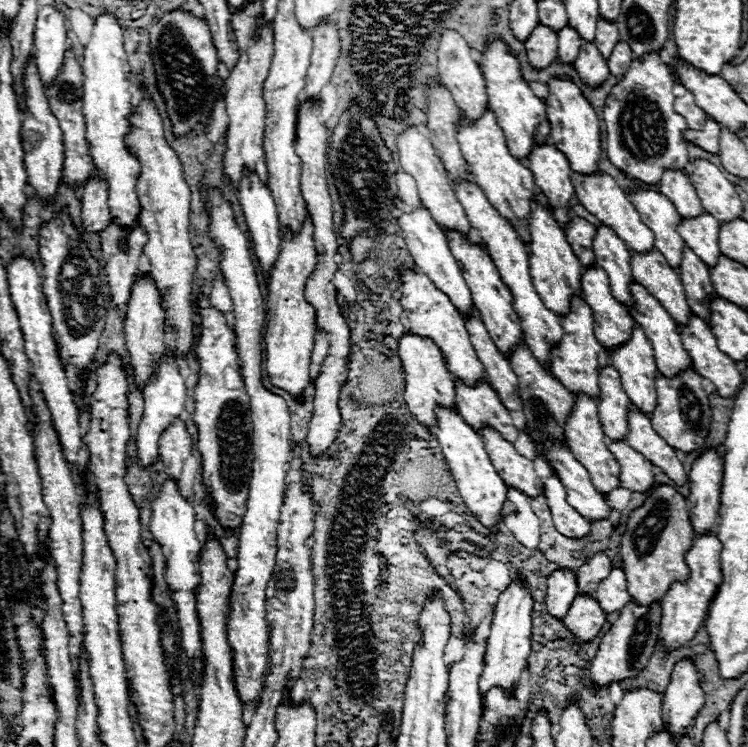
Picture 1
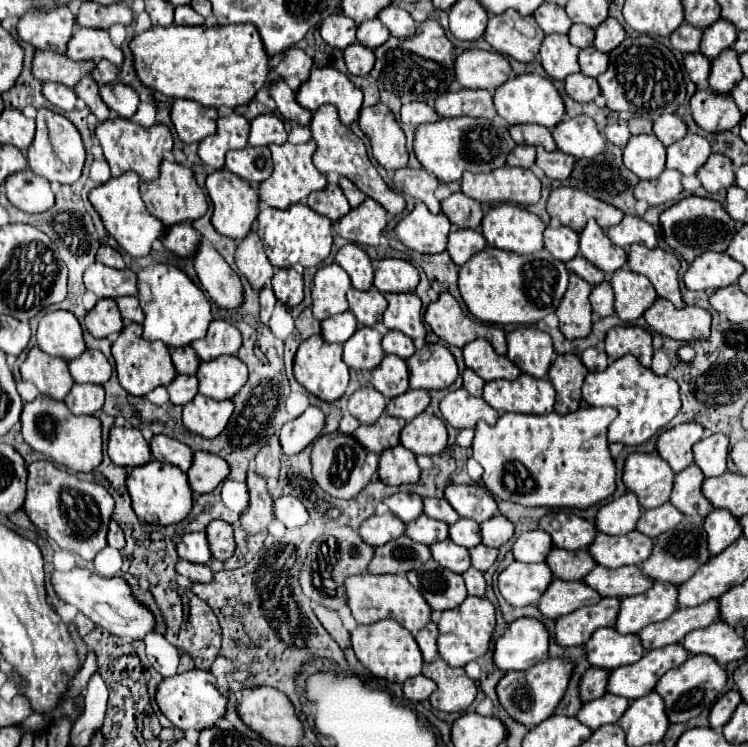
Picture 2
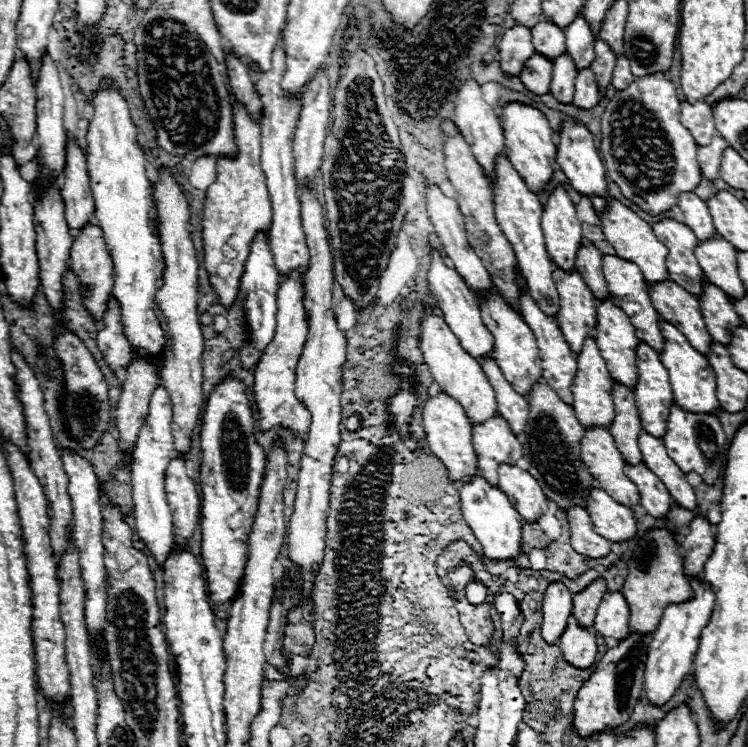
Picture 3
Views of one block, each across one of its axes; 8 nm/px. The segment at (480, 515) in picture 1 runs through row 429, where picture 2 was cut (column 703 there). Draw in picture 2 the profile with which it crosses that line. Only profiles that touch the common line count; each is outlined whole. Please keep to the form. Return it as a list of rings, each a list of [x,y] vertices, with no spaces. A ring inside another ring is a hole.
[[[712,434],[694,444],[694,462],[700,466],[706,478],[726,472],[728,438],[724,434]]]

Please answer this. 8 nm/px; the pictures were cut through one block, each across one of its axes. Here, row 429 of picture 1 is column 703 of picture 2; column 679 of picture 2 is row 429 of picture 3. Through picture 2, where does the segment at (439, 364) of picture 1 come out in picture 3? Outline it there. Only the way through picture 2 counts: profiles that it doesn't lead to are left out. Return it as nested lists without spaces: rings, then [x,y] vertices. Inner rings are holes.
[[[440,392],[438,396],[428,396],[428,400],[424,402],[424,408],[422,408],[422,422],[424,422],[428,446],[444,462],[450,482],[464,484],[464,480],[468,480],[468,476],[478,474],[478,458],[476,458],[474,446],[472,446],[472,426],[466,418],[462,406],[454,398],[450,398],[444,392]]]

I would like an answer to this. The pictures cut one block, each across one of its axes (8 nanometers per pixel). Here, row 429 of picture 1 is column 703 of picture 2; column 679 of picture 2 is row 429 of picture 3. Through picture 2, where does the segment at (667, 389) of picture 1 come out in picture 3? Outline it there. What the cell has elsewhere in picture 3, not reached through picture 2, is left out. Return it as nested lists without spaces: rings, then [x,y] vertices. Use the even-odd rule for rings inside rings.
[[[672,404],[670,416],[666,422],[666,434],[662,438],[664,446],[668,448],[668,456],[680,464],[682,472],[696,472],[704,484],[712,486],[720,478],[720,474],[726,470],[726,456],[728,456],[728,444],[726,434],[720,426],[720,420],[712,414],[690,414]]]

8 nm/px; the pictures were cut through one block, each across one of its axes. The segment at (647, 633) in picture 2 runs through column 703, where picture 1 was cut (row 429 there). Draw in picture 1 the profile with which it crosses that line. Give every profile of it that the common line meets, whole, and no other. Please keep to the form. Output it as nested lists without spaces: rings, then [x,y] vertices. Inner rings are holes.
[[[606,366],[600,370],[600,400],[598,412],[600,422],[610,440],[624,440],[628,434],[628,412],[632,412],[634,404],[622,388],[620,374]]]

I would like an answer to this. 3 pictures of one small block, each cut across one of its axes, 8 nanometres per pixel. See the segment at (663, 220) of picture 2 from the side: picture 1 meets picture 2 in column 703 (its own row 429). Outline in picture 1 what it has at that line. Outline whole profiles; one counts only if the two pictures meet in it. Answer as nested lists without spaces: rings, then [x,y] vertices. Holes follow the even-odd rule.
[[[206,300],[200,302],[200,338],[194,348],[200,372],[194,392],[194,424],[198,428],[198,452],[202,456],[202,482],[214,506],[214,518],[220,526],[238,532],[244,518],[248,482],[252,476],[252,412],[240,374],[238,354],[234,348],[234,332],[226,326],[224,316]]]

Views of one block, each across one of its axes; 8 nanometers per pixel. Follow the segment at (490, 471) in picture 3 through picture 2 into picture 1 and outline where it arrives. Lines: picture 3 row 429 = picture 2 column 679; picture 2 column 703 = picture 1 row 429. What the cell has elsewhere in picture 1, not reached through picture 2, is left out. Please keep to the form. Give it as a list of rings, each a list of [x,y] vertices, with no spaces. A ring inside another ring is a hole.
[[[458,378],[454,382],[456,382],[456,406],[464,420],[468,420],[468,424],[472,424],[476,432],[480,432],[486,426],[496,428],[496,432],[500,432],[504,440],[514,444],[520,432],[512,426],[510,412],[504,408],[492,386],[480,384],[478,388],[468,388]]]

